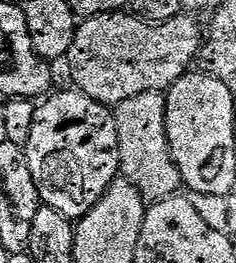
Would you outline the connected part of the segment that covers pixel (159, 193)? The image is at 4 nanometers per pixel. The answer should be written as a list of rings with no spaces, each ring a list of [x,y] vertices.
[[[70,92],[59,93],[56,97],[48,96],[42,102],[44,105],[40,104],[36,108],[33,131],[29,131],[29,143],[25,146],[29,171],[33,171],[33,183],[37,183],[40,202],[46,208],[72,219],[85,216],[120,176],[119,165],[123,168],[122,176],[130,185],[137,187],[137,191],[148,202],[154,203],[163,201],[166,197],[174,197],[184,188],[183,177],[173,163],[173,155],[167,142],[167,99],[163,93],[133,95],[133,99],[125,99],[112,112],[108,106],[89,99],[84,93]]]

